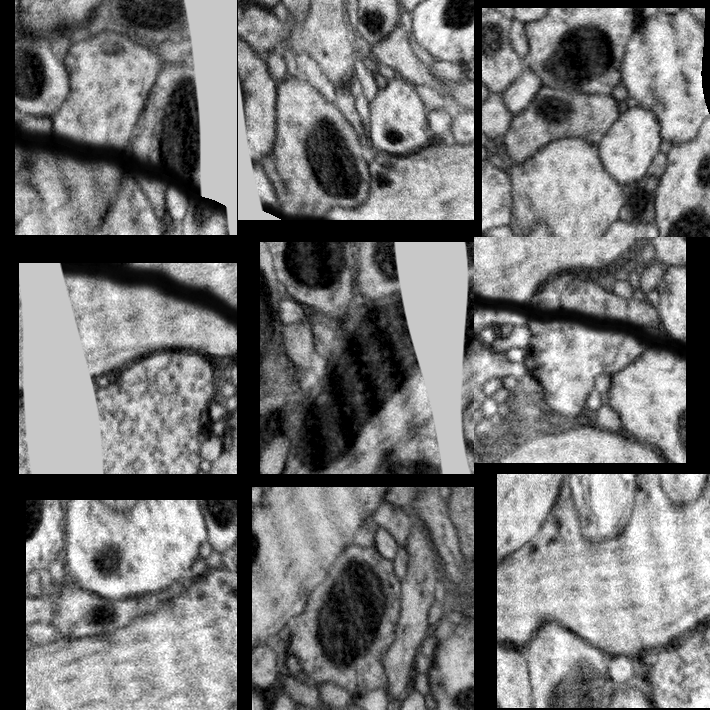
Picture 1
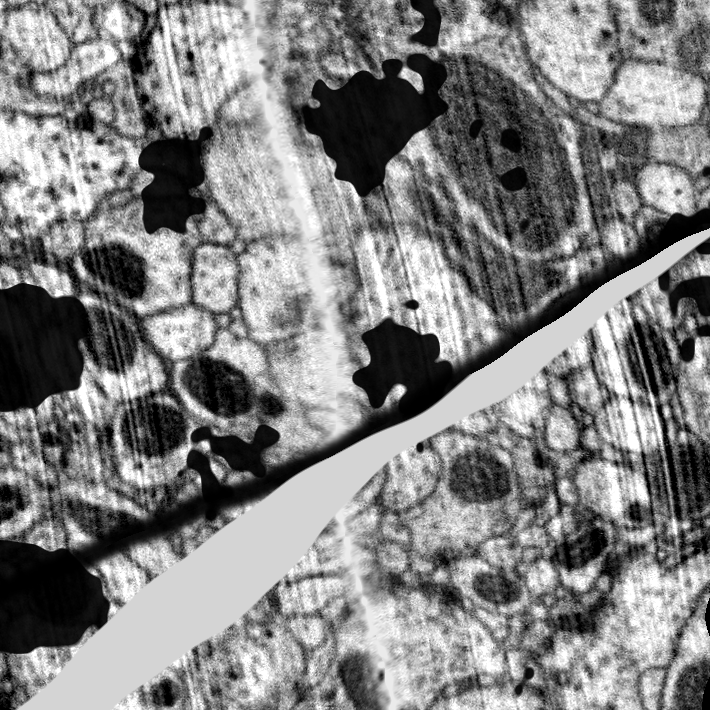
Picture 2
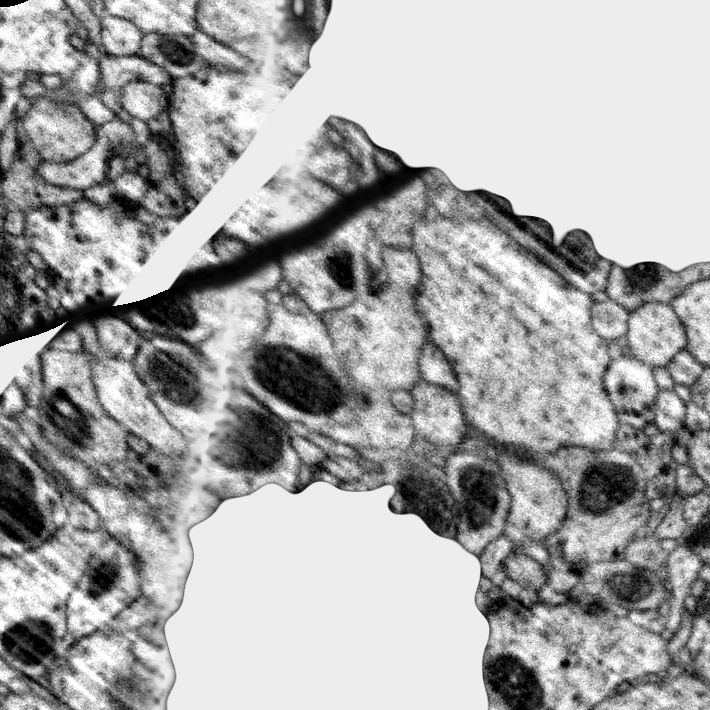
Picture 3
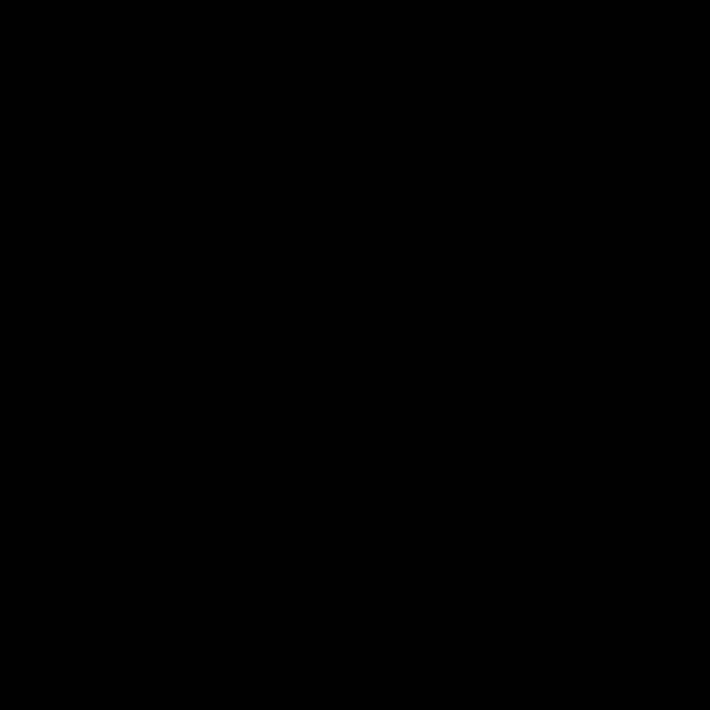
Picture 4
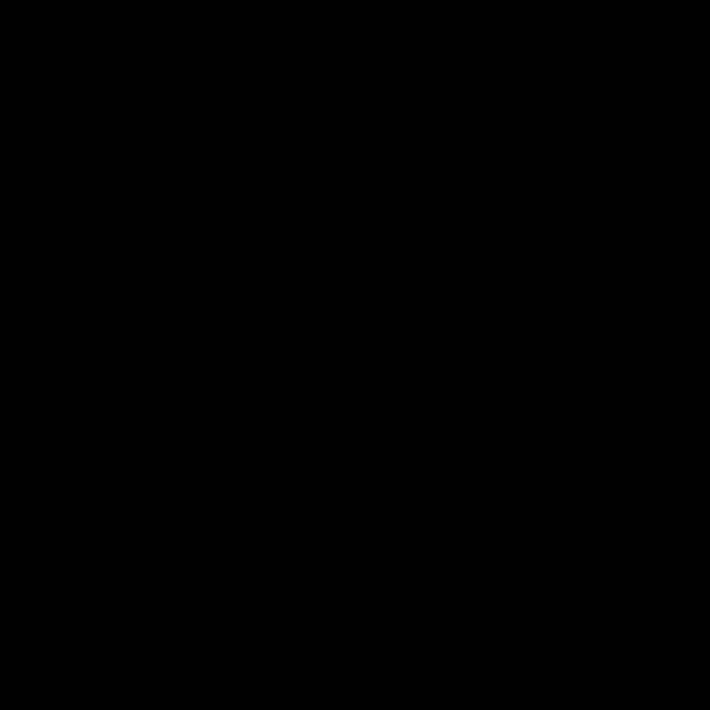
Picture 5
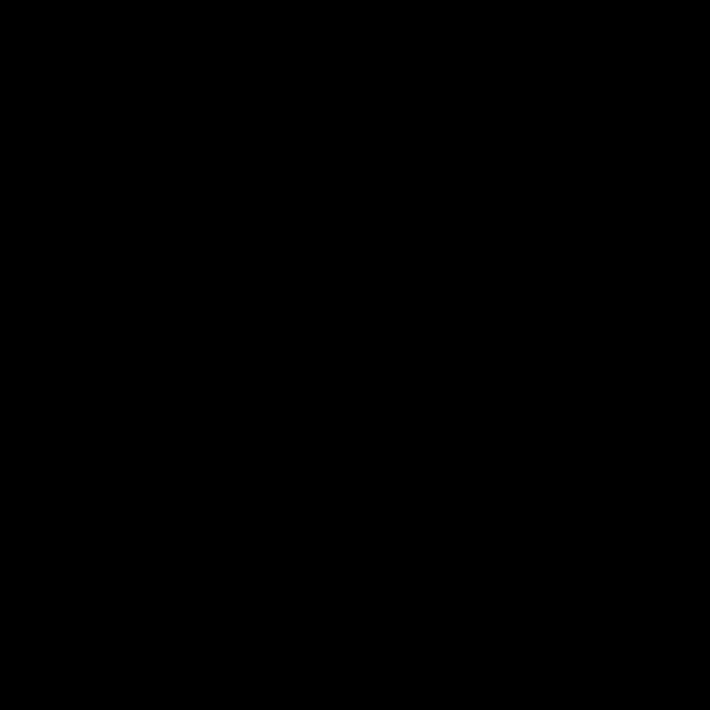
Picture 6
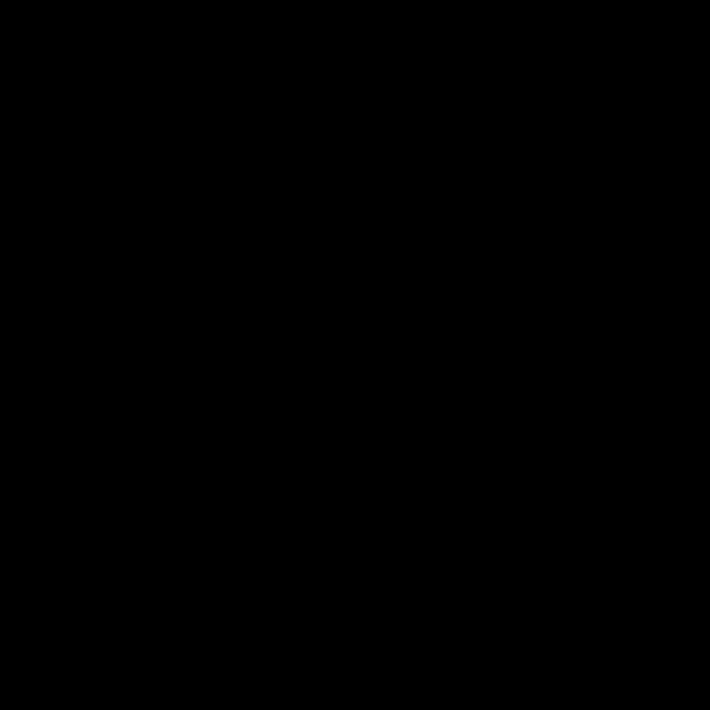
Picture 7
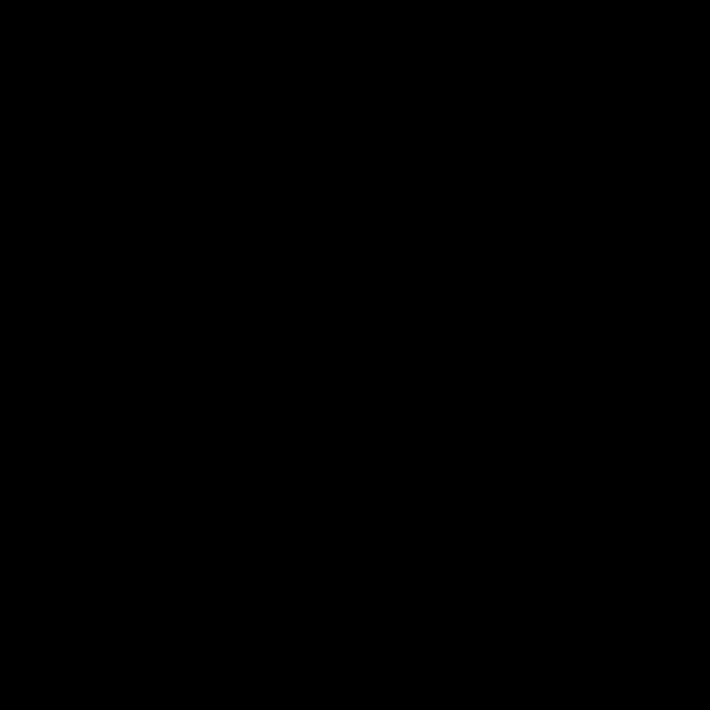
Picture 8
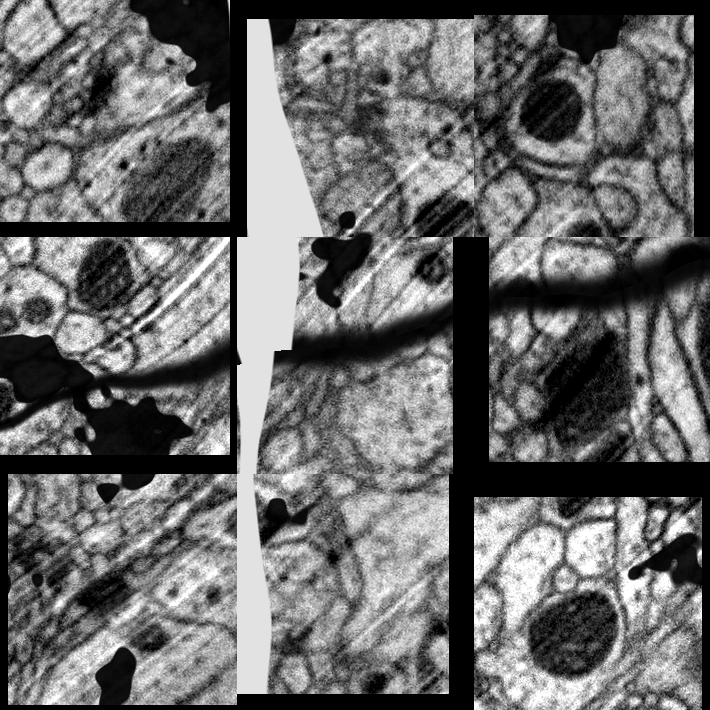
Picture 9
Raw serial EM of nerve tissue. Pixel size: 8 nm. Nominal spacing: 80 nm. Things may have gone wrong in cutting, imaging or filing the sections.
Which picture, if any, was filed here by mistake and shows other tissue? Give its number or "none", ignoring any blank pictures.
1

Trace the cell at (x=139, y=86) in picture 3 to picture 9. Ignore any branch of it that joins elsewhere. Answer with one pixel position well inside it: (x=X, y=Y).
(x=533, y=19)

